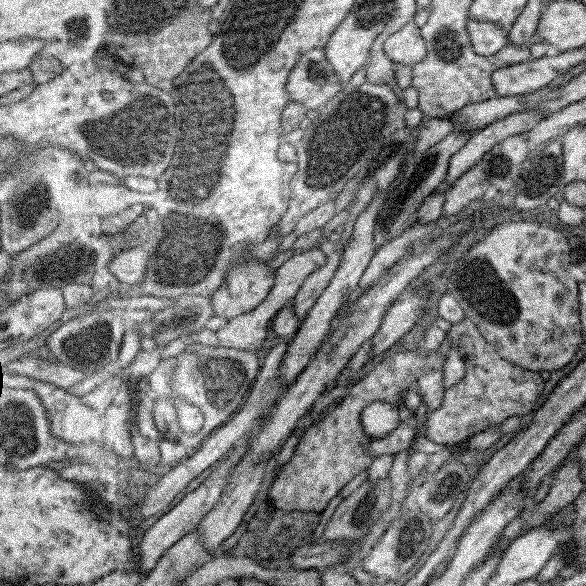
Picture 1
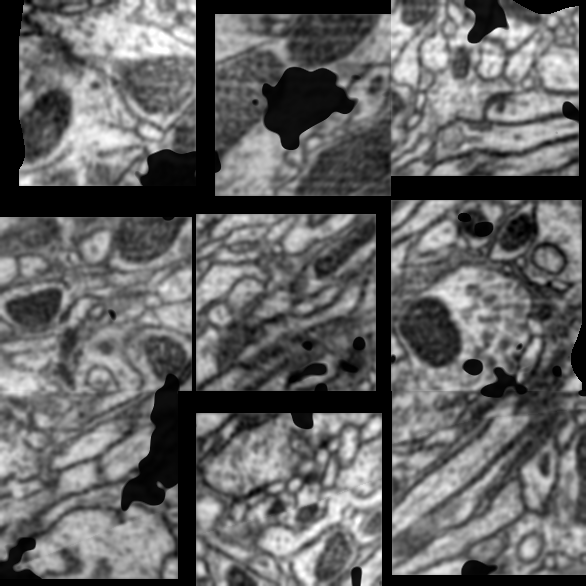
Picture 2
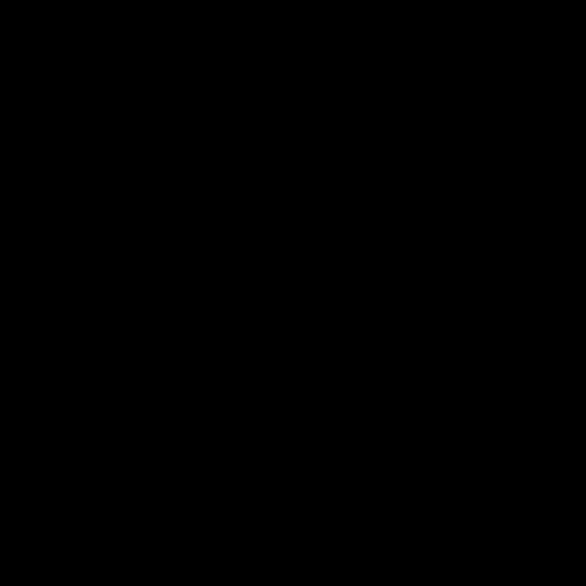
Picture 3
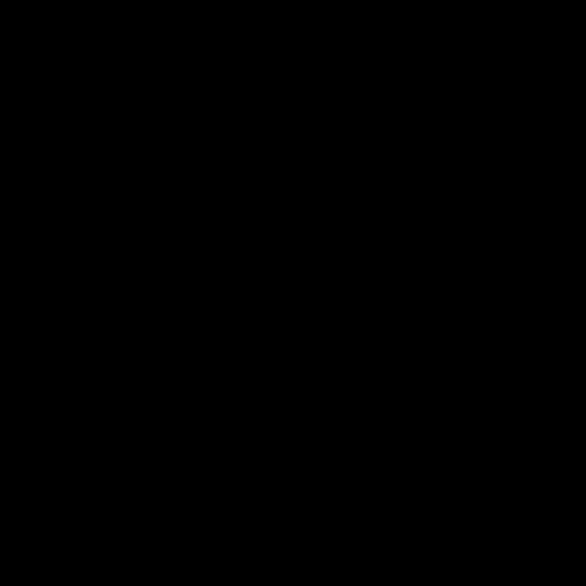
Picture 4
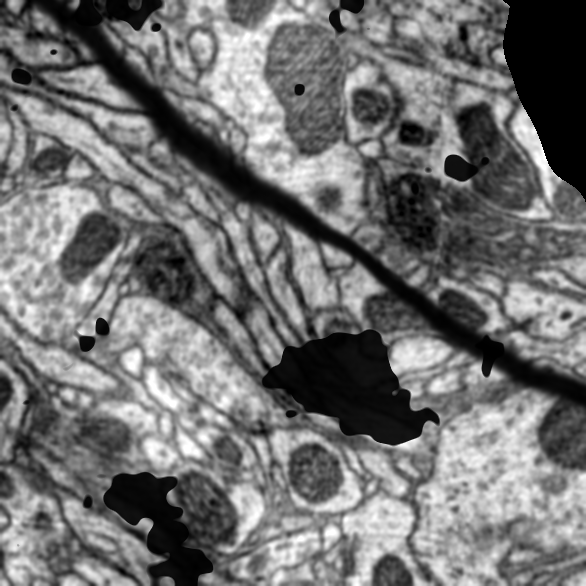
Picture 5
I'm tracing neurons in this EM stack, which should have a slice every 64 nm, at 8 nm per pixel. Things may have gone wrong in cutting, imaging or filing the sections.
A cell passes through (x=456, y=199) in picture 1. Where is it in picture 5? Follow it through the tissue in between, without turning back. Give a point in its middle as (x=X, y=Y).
(x=78, y=169)

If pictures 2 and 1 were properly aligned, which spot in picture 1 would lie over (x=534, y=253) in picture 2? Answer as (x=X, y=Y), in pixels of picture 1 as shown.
(x=561, y=192)

